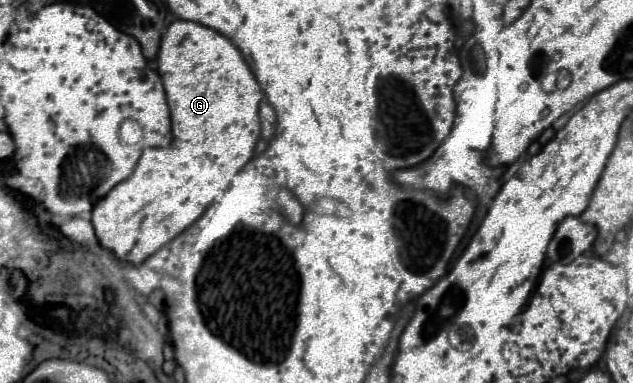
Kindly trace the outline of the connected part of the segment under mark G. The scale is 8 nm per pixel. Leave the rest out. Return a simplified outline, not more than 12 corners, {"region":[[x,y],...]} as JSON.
{"region":[[174,21],[174,143],[92,209],[136,265],[252,159],[262,89],[238,47]]}

